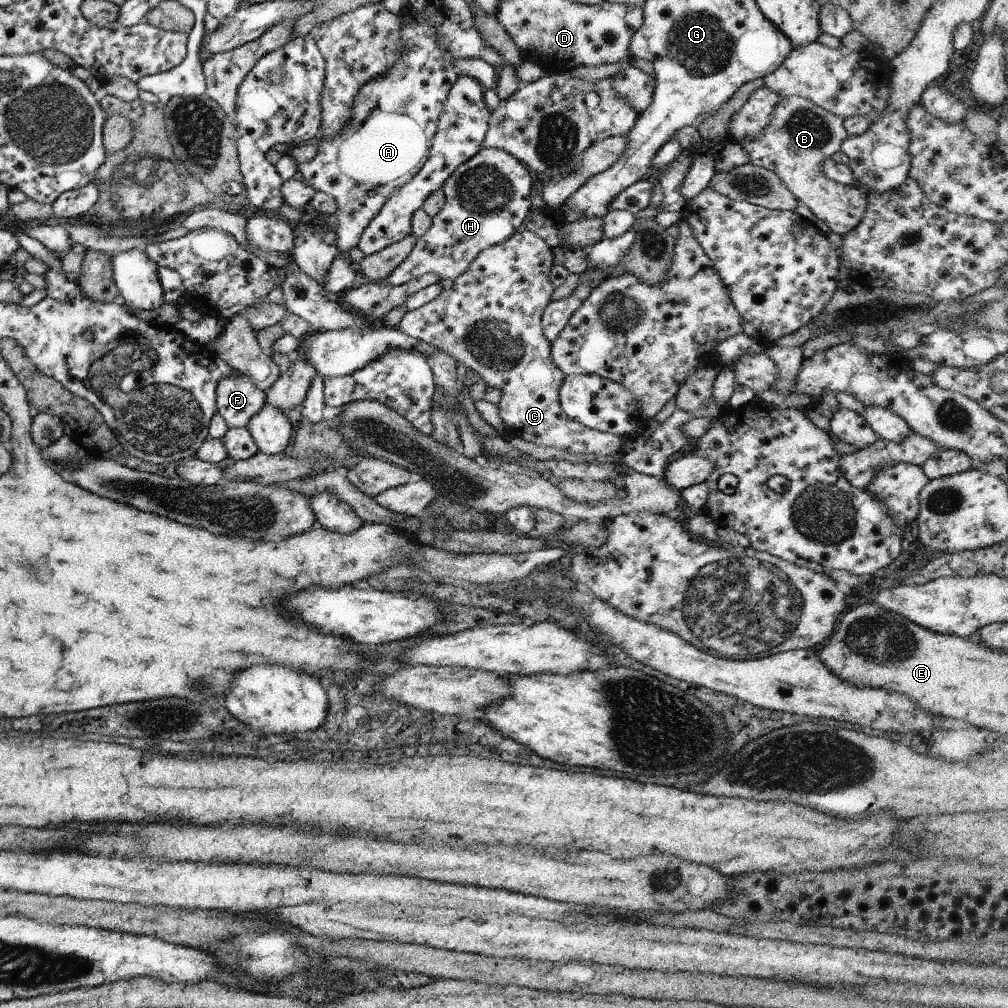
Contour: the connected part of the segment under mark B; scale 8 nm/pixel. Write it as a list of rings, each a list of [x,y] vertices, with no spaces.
[[[789,96],[780,99],[774,107],[770,124],[756,140],[739,142],[748,154],[750,163],[778,174],[778,178],[788,186],[800,204],[806,205],[831,232],[840,235],[848,234],[861,223],[869,205],[868,196],[860,189],[838,184],[822,172],[824,162],[841,150],[841,144],[848,137],[844,120],[842,116],[824,110],[812,100]]]

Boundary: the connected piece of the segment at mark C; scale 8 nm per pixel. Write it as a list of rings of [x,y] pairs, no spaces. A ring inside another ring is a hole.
[[[527,229],[516,232],[503,243],[482,250],[468,270],[453,281],[452,288],[442,288],[438,298],[426,302],[424,306],[407,311],[396,328],[412,338],[422,340],[456,360],[457,365],[466,366],[480,375],[487,388],[499,388],[505,395],[503,413],[506,438],[518,436],[534,442],[538,446],[552,446],[576,456],[609,456],[619,458],[622,444],[626,446],[628,435],[620,436],[610,432],[600,432],[572,421],[560,406],[560,386],[566,374],[556,366],[550,342],[542,330],[542,315],[552,302],[554,284],[550,282],[550,272],[554,266],[552,247],[540,236]]]

